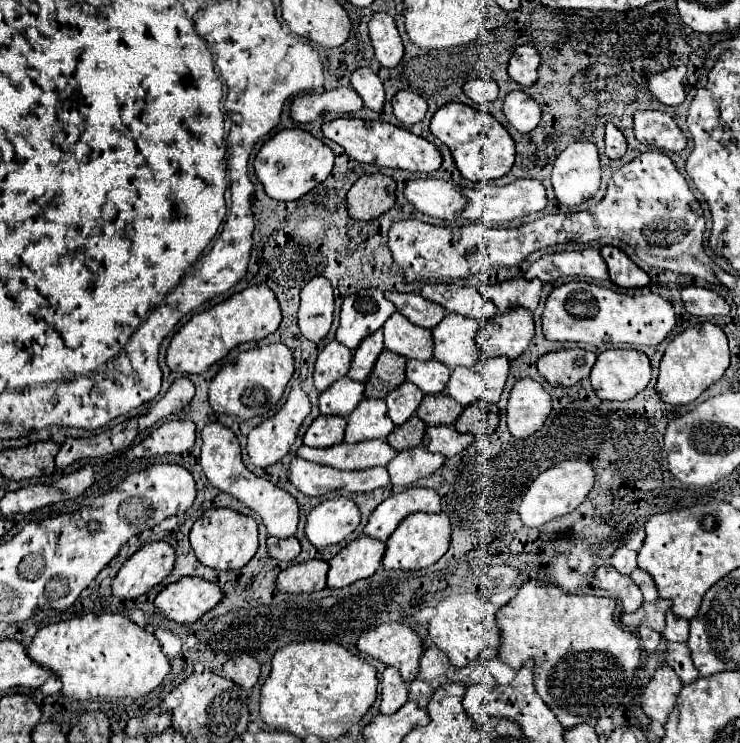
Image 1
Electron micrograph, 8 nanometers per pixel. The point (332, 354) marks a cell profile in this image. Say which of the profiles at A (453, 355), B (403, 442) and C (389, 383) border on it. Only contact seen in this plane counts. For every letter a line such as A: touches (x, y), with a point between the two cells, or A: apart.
A: apart
B: apart
C: apart

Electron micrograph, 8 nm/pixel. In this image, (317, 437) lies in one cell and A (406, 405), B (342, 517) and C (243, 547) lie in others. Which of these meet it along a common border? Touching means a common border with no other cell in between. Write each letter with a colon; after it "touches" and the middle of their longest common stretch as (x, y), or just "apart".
A: apart
B: apart
C: apart

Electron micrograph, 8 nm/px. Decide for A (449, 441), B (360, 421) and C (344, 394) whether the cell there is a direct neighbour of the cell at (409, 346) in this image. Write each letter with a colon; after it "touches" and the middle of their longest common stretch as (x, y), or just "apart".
A: apart
B: apart
C: apart

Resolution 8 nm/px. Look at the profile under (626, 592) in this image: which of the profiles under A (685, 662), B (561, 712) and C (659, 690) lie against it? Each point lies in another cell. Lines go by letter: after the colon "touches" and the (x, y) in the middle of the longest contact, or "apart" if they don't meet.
A: apart
B: touches (613, 597)
C: apart

